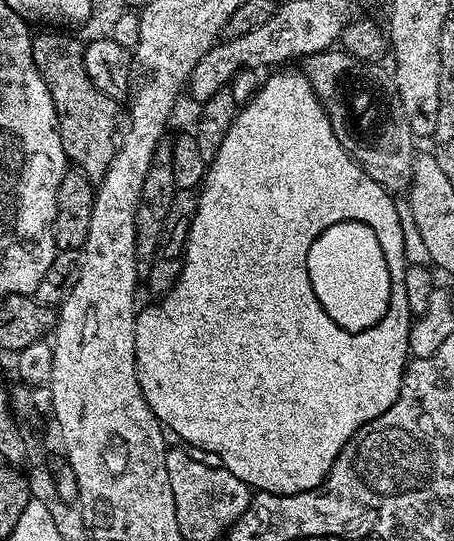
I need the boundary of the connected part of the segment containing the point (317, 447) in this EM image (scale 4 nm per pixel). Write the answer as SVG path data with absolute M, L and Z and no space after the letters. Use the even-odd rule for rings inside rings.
M281 69L273 75L269 80L267 78L260 84L260 87L254 92L252 99L248 103L244 104L238 110L237 115L233 118L233 124L231 129L227 129L227 137L223 137L223 145L219 145L219 153L215 153L215 157L208 164L204 180L199 188L199 194L197 196L197 212L193 218L193 223L189 226L189 234L183 243L183 256L185 255L185 264L181 267L181 272L177 275L177 283L175 282L170 286L169 290L164 292L162 303L157 303L154 307L138 310L137 312L137 324L135 325L135 349L137 350L137 380L141 386L141 392L143 397L147 401L147 405L155 413L155 417L161 423L162 428L174 431L179 438L182 439L185 444L190 448L196 449L198 452L210 451L211 454L217 455L216 462L222 467L226 467L228 471L235 477L239 477L239 481L243 481L254 492L266 491L272 495L294 495L295 493L303 493L304 491L310 491L315 489L329 476L329 470L331 465L339 457L339 453L347 445L349 438L360 429L364 423L369 423L373 419L377 419L387 409L391 409L391 405L399 397L401 392L401 378L405 376L405 369L407 366L407 360L410 358L409 353L409 328L411 326L411 316L409 314L409 306L407 305L407 293L403 289L403 277L405 276L406 261L405 250L403 249L403 225L401 224L402 212L397 211L397 203L394 196L383 185L379 185L368 175L364 169L361 168L346 151L345 146L339 141L339 137L333 131L331 121L327 117L327 113L323 109L323 105L317 100L317 95L313 91L312 85L310 85L308 79L304 74L298 73L297 75L293 71L285 71L289 69ZM343 221L359 221L363 225L371 225L371 229L375 232L375 237L379 237L379 249L383 249L383 258L387 261L387 269L390 273L390 285L392 301L390 307L387 309L387 313L380 319L375 326L369 327L366 331L348 331L343 329L339 325L335 325L335 321L331 321L331 317L323 309L323 305L319 305L319 297L315 297L315 289L311 287L309 281L309 274L307 273L307 253L311 249L311 245L315 241L315 237L319 237L319 233L323 233L323 229L327 229L331 225L336 223L342 223Z

